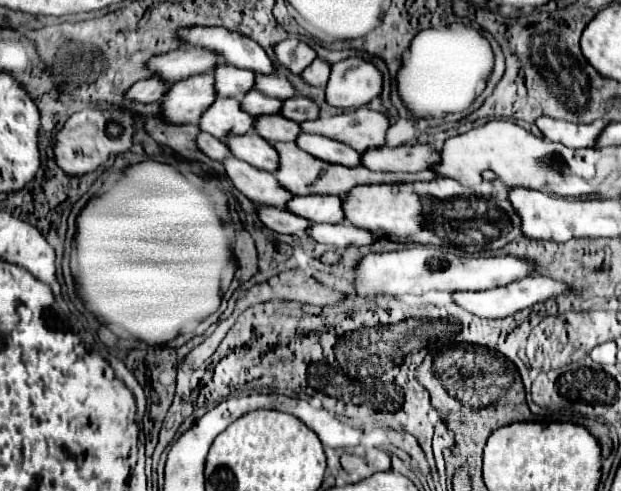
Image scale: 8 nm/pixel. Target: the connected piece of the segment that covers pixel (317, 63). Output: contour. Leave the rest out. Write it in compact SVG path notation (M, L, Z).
M314 59L302 73L300 77L308 83L308 85L314 85L314 87L326 87L326 77L330 75L330 65L322 59Z

